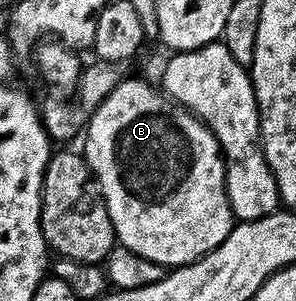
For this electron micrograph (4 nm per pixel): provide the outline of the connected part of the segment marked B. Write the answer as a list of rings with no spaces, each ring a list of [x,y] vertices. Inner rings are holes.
[[[120,79],[119,85],[97,105],[85,125],[85,137],[87,136],[85,159],[88,168],[91,169],[91,175],[95,177],[99,185],[99,191],[103,194],[103,201],[109,210],[116,241],[122,247],[133,250],[133,254],[141,254],[141,258],[149,258],[149,262],[157,262],[174,270],[181,264],[192,264],[194,260],[200,260],[206,252],[216,248],[230,234],[233,217],[231,203],[227,197],[227,170],[215,133],[207,129],[207,125],[197,119],[192,112],[188,112],[187,109],[175,103],[170,96],[160,91],[156,85],[155,88],[143,80]]]

